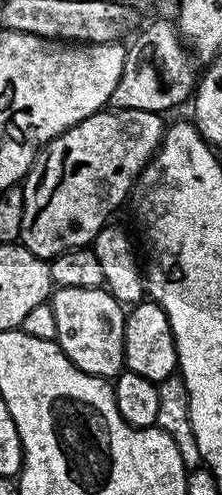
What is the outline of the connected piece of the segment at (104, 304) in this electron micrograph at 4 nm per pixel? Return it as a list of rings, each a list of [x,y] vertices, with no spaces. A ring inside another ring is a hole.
[[[56,287],[51,297],[54,322],[58,329],[55,342],[78,369],[100,379],[115,380],[124,365],[125,308],[104,287],[70,289]]]

